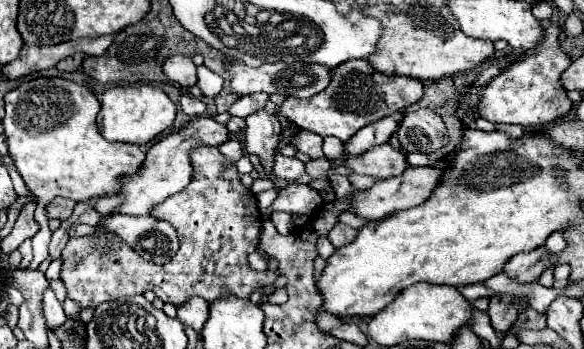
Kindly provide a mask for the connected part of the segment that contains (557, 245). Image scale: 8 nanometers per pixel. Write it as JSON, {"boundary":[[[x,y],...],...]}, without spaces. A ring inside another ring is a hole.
{"boundary":[[[554,232],[545,243],[546,249],[551,253],[559,253],[566,247],[566,241],[562,232]]]}

